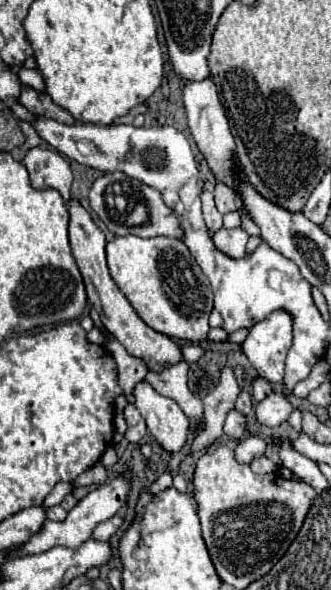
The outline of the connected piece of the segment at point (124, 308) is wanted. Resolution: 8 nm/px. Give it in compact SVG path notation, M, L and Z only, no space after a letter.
M77 201L69 203L69 213L71 213L71 221L69 221L71 251L73 251L73 257L75 257L75 261L79 265L83 281L85 281L87 299L97 309L103 327L127 349L129 355L133 355L137 359L143 359L149 371L157 371L159 373L159 371L163 371L163 369L183 361L181 347L171 337L167 337L163 333L157 333L155 329L145 325L141 321L141 317L135 313L135 309L131 307L131 303L127 301L127 297L113 283L113 279L109 275L109 269L107 269L107 259L105 259L105 235L93 223L91 215Z

